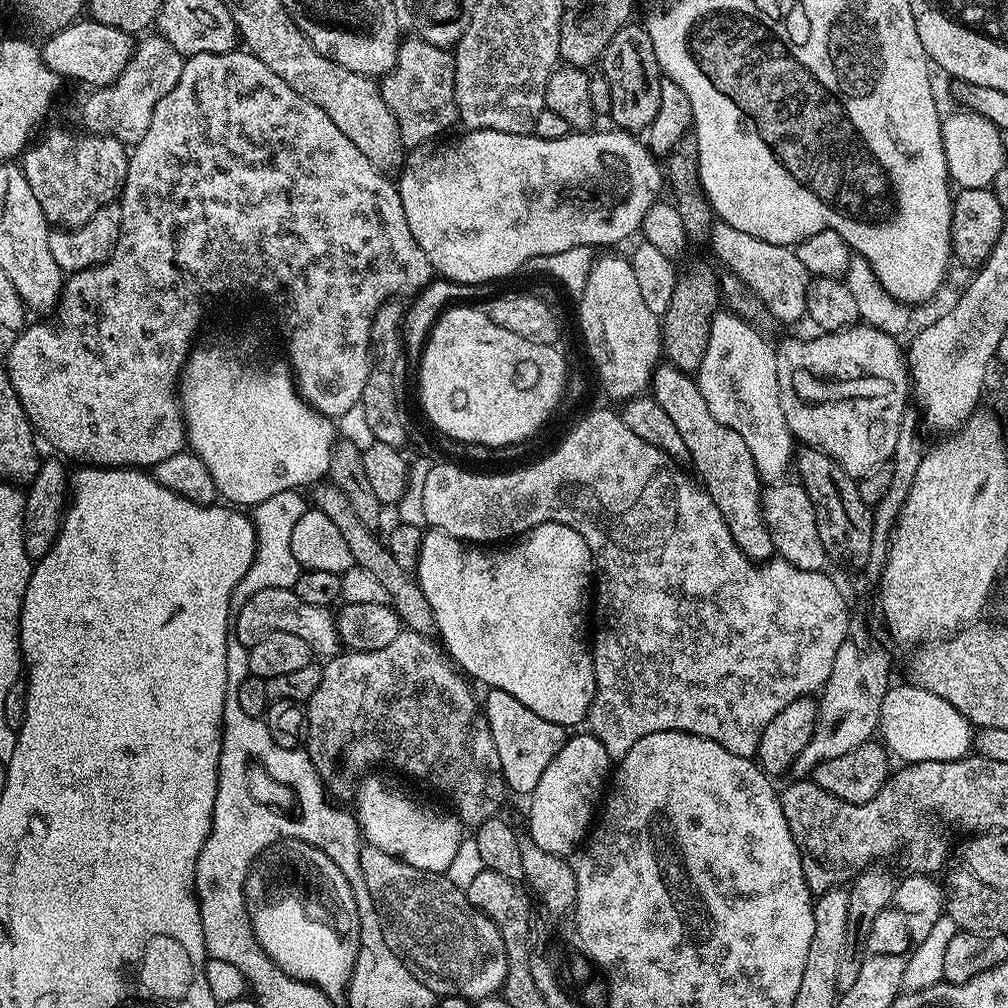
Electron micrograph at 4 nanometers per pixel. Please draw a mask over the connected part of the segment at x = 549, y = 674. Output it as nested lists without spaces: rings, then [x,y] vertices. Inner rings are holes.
[[[540,524],[538,527],[533,527],[528,532],[525,532],[524,535],[519,537],[515,542],[509,543],[507,547],[469,546],[465,541],[454,538],[442,530],[428,528],[424,533],[422,550],[418,554],[418,562],[416,563],[414,575],[416,581],[420,583],[422,594],[426,594],[426,602],[430,602],[430,606],[434,610],[436,630],[443,647],[446,649],[447,655],[451,657],[473,681],[481,680],[484,686],[488,688],[506,690],[506,694],[518,698],[518,702],[522,702],[522,706],[534,710],[534,714],[538,714],[538,718],[546,718],[546,722],[560,724],[568,730],[571,729],[571,724],[583,725],[585,721],[587,721],[588,711],[594,702],[594,694],[596,693],[594,662],[590,655],[590,644],[587,639],[584,641],[584,635],[586,635],[587,632],[589,635],[590,632],[589,625],[587,628],[584,623],[586,623],[587,620],[589,623],[590,620],[590,591],[594,586],[591,579],[588,581],[588,568],[590,572],[590,553],[586,546],[586,538],[582,538],[578,534],[578,530],[570,530],[570,526]]]

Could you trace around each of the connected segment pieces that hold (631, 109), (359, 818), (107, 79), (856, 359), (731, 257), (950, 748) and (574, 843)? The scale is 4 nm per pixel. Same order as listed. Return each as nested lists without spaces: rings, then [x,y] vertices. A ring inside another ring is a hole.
[[[629,22],[621,27],[607,44],[600,59],[601,66],[601,75],[604,75],[611,90],[611,122],[624,132],[647,133],[658,114],[662,73],[654,54],[654,44],[643,25]]]
[[[371,776],[361,779],[354,793],[354,815],[363,839],[395,860],[406,862],[418,870],[444,874],[458,846],[466,838],[466,828],[460,823],[459,816],[448,810],[439,812],[436,808],[427,808],[414,797]]]
[[[81,18],[70,23],[60,31],[51,33],[45,40],[48,41],[42,44],[42,55],[46,66],[50,66],[50,70],[54,70],[61,78],[70,76],[74,80],[81,80],[84,84],[92,84],[93,89],[105,88],[107,84],[113,84],[132,61],[134,51],[134,40],[129,33],[118,30],[114,26],[106,26],[91,18]]]
[[[863,322],[857,323],[850,328],[844,328],[841,332],[825,332],[816,334],[813,340],[788,340],[784,345],[776,348],[776,365],[778,366],[778,386],[780,387],[780,405],[782,414],[786,418],[786,426],[793,437],[801,441],[801,445],[816,448],[824,452],[830,458],[834,458],[846,470],[846,474],[857,478],[865,477],[868,473],[874,472],[881,466],[887,465],[892,458],[892,451],[898,442],[898,430],[904,417],[906,409],[910,404],[910,377],[905,353],[902,351],[902,344],[895,336],[883,333],[882,330],[872,328],[871,325]]]
[[[716,222],[710,228],[712,252],[725,264],[727,271],[736,276],[748,288],[753,296],[757,296],[774,321],[792,324],[795,320],[804,320],[808,307],[808,271],[798,262],[795,251],[783,244],[762,242],[742,230],[734,230],[734,226]]]
[[[911,682],[891,685],[883,696],[882,710],[879,714],[879,737],[891,755],[896,755],[903,763],[917,764],[926,761],[954,761],[971,753],[974,746],[974,726],[950,702],[934,694],[933,691],[918,687]]]
[[[569,735],[565,739],[562,750],[558,750],[558,754],[554,754],[554,762],[542,770],[538,786],[530,794],[532,805],[528,808],[527,835],[535,844],[542,846],[542,850],[555,856],[567,857],[568,852],[575,853],[581,847],[593,827],[598,805],[610,780],[606,746],[602,746],[594,735],[583,735]]]

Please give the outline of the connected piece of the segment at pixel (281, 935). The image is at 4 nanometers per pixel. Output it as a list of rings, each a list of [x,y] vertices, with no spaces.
[[[272,866],[265,869],[264,875],[269,879],[260,884],[264,892],[251,893],[250,896],[250,915],[256,941],[283,972],[296,980],[316,985],[333,1002],[339,1001],[339,996],[347,993],[356,970],[356,957],[360,955],[360,911],[350,882],[339,870],[325,870],[311,878],[294,874],[292,870],[286,871],[285,867]]]

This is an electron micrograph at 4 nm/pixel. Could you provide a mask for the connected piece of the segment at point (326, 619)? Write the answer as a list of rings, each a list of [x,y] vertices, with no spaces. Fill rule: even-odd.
[[[290,588],[258,590],[258,594],[239,605],[234,616],[235,639],[245,646],[251,646],[262,642],[265,632],[294,634],[302,638],[302,642],[306,642],[317,657],[331,658],[342,648],[336,632],[335,615],[322,606],[310,606],[310,602],[302,602],[302,598],[298,598],[298,594]]]

